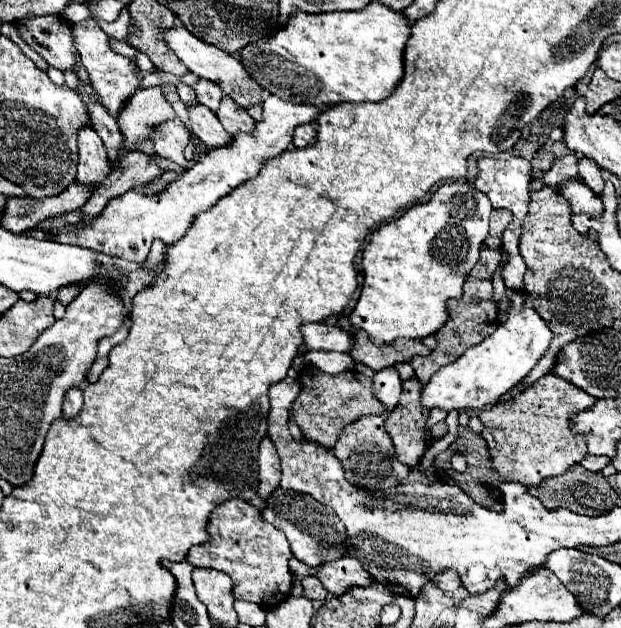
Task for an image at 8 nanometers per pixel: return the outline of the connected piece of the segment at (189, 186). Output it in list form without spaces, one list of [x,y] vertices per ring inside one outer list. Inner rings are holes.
[[[270,94],[264,100],[262,110],[264,110],[264,118],[262,118],[262,122],[256,122],[256,130],[252,134],[238,134],[232,138],[230,146],[214,148],[212,152],[204,152],[182,174],[182,178],[172,182],[162,194],[148,196],[138,190],[128,190],[124,196],[112,198],[96,220],[86,222],[86,220],[82,220],[82,212],[74,210],[74,212],[68,212],[62,216],[42,220],[36,228],[26,232],[26,236],[38,238],[38,240],[82,244],[84,248],[94,248],[102,254],[118,256],[118,258],[142,264],[148,258],[152,240],[160,238],[164,244],[178,242],[188,232],[188,228],[192,226],[194,218],[200,212],[204,212],[206,208],[216,204],[222,196],[226,196],[240,184],[252,180],[268,158],[282,154],[290,146],[296,126],[316,122],[316,118],[322,112],[322,108],[282,100],[274,94]]]

